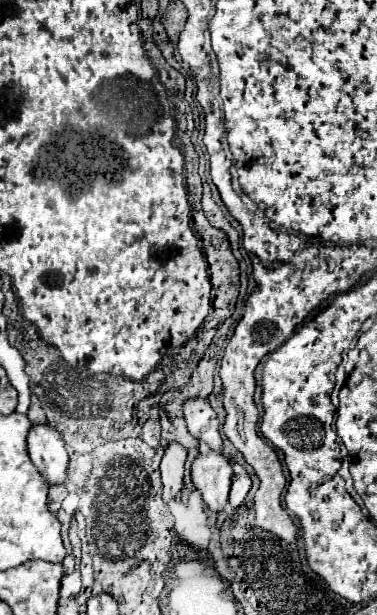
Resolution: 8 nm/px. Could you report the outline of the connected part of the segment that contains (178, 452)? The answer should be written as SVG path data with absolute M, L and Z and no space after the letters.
M170 442L160 462L160 474L164 484L164 500L168 502L182 490L182 476L184 476L184 462L186 462L186 448L180 442Z

